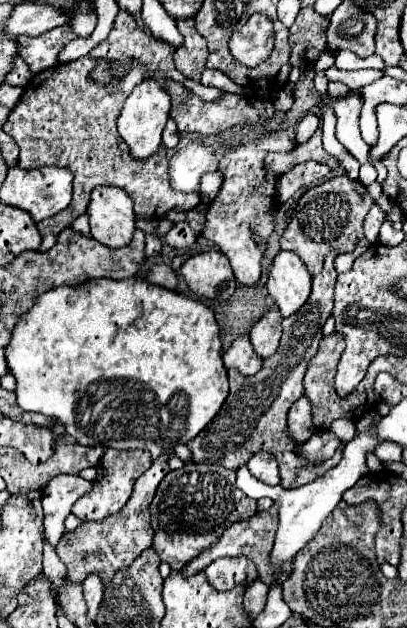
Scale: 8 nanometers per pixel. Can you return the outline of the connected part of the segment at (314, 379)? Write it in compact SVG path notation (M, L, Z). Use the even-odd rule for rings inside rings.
M334 331L332 335L328 335L320 341L320 349L318 349L316 357L312 359L312 363L308 365L308 371L306 371L306 377L304 377L304 387L306 387L306 397L312 403L312 415L314 415L316 429L328 429L338 417L344 417L344 415L358 417L358 413L360 413L358 409L366 407L366 403L368 403L366 393L360 393L360 391L354 389L348 397L340 397L334 389L334 375L336 375L336 367L338 367L338 361L340 361L344 347L346 347L344 335Z

